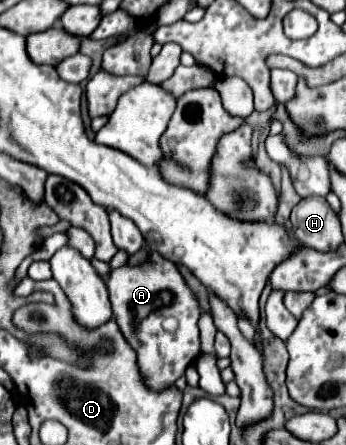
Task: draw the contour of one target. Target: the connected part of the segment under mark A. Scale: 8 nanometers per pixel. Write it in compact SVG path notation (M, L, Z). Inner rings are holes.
M149 251L149 265L123 265L119 269L113 269L107 281L107 289L117 323L123 335L129 339L129 345L137 351L139 367L145 375L145 381L149 381L153 389L173 385L185 373L187 365L191 365L191 361L195 361L195 357L199 357L201 353L201 339L197 327L201 305L197 301L197 295L185 283L177 265L167 259L161 259L161 255L155 255L155 251ZM165 317L175 317L179 321L175 333L167 333L163 329L161 321Z

